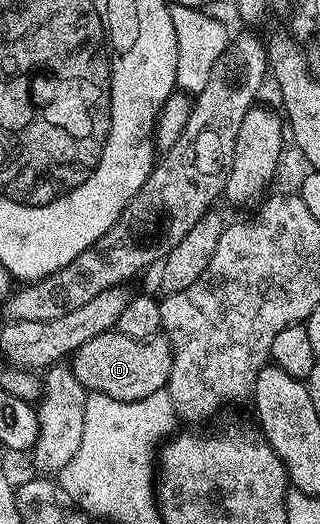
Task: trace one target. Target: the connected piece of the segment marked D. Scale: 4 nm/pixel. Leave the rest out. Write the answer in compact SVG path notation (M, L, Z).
M112 329L85 342L73 355L72 369L76 380L80 380L87 392L112 396L112 400L135 402L166 388L172 372L173 355L165 333L140 339L124 336Z

